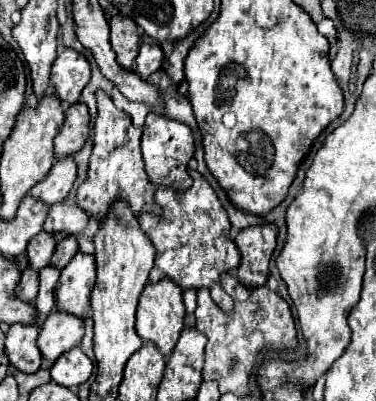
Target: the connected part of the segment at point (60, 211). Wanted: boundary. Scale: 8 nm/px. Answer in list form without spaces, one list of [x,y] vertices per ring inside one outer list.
[[[56,203],[50,207],[50,213],[44,223],[44,231],[78,235],[88,225],[88,221],[90,221],[88,213],[84,213],[84,209],[80,209],[78,205]]]

